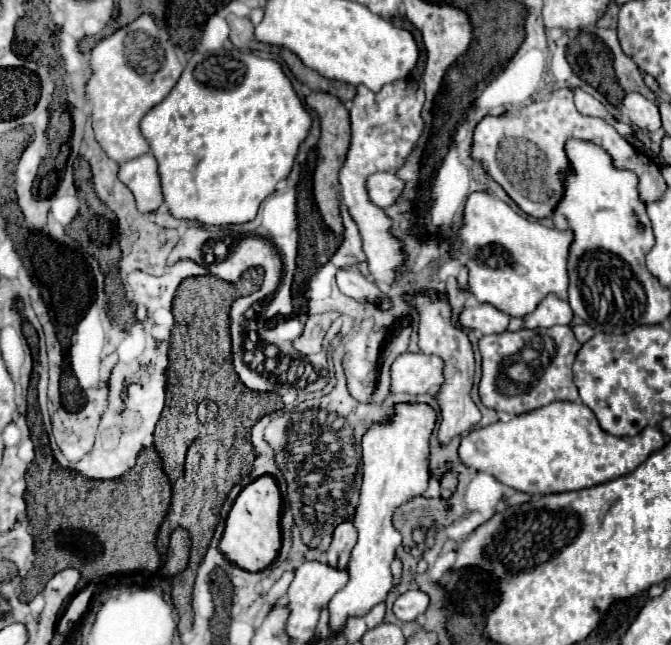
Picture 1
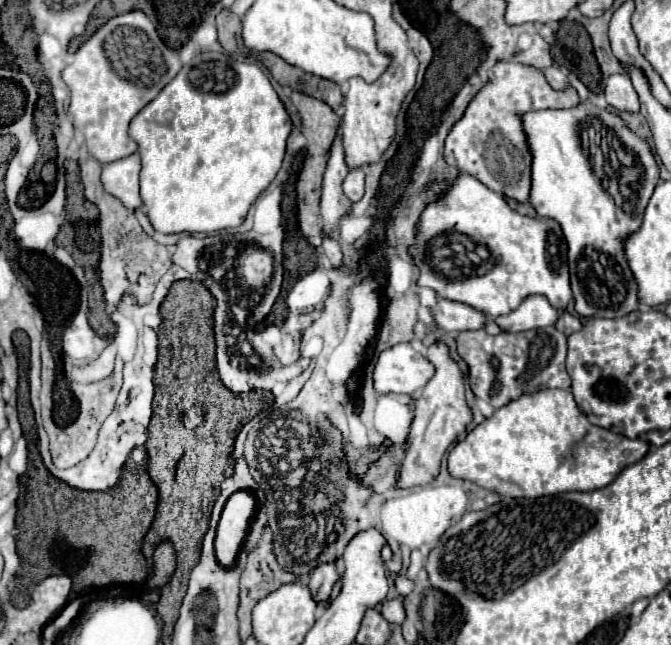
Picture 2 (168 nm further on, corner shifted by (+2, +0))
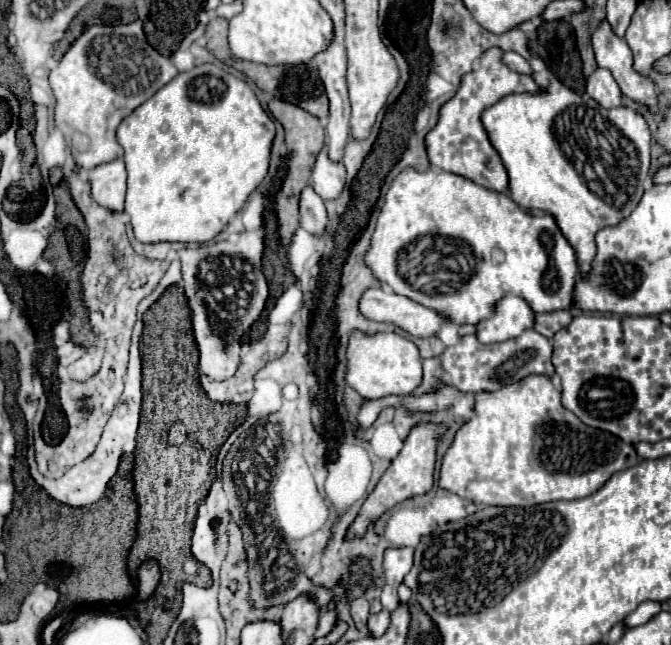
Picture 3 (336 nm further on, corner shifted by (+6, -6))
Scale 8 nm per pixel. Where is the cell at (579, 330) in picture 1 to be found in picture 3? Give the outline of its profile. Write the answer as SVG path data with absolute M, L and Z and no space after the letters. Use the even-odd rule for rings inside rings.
M558 310L558 312L548 312L548 314L536 314L534 316L534 330L544 334L546 338L552 338L554 332L558 332L558 328L566 326L570 320L570 316L566 316L564 320L564 314L568 314L566 310Z

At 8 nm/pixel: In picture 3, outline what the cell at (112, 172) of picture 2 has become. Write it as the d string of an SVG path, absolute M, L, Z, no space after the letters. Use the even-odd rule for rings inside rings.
M112 160L100 164L90 170L90 184L92 184L92 198L112 210L124 210L124 196L126 196L126 166L124 160Z

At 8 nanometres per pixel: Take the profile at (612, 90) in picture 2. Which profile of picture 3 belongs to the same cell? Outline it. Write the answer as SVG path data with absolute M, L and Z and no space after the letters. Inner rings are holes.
M604 68L594 70L586 80L586 92L604 108L614 108L622 104L622 92L610 72Z

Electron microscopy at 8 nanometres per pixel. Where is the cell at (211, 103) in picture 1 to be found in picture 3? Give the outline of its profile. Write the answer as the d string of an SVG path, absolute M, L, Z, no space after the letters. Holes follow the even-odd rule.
M214 64L196 66L188 72L178 74L174 80L170 80L166 86L162 86L152 98L148 98L132 114L128 114L116 130L116 140L124 148L124 162L126 162L126 172L128 172L128 190L126 190L124 212L130 216L130 224L132 224L136 240L144 242L144 244L152 244L152 242L200 242L202 244L202 242L212 240L216 234L220 234L222 228L244 206L250 192L264 180L264 176L268 172L270 146L272 146L274 134L276 134L274 122L262 110L256 94L250 90L250 86L242 78L236 78L234 74L228 74Z

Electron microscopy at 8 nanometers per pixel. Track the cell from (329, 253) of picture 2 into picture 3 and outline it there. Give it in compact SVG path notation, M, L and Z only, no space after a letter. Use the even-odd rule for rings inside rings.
M306 184L300 194L300 226L312 234L324 234L326 224L328 224L328 216L324 202L314 192L314 188Z

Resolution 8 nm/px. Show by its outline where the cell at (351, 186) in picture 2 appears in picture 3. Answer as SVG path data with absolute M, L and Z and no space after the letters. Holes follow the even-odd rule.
M324 146L312 166L312 188L324 200L334 200L346 186L346 168L342 162L334 162L328 156L328 146Z

